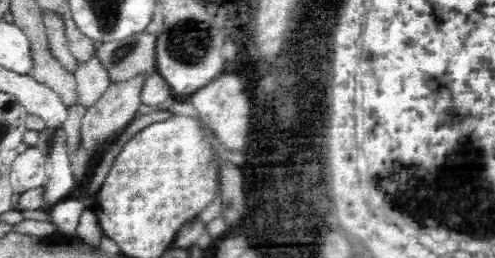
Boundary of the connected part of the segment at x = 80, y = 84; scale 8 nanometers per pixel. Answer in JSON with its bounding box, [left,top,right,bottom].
[73,53,111,109]

